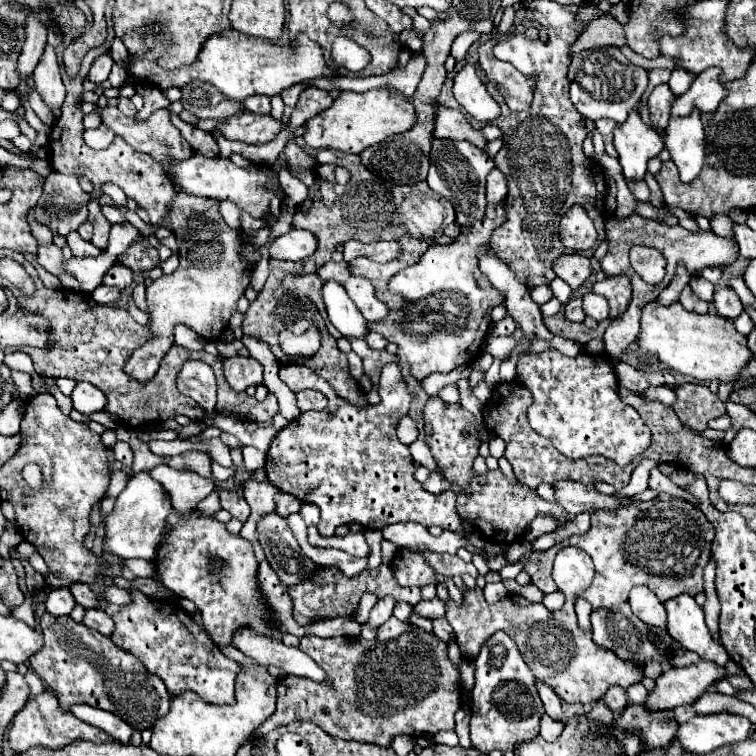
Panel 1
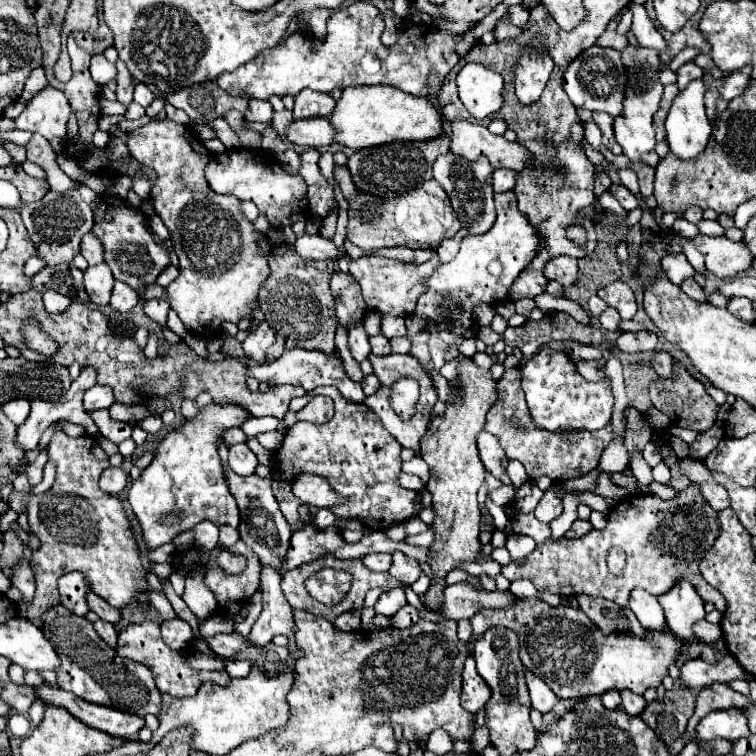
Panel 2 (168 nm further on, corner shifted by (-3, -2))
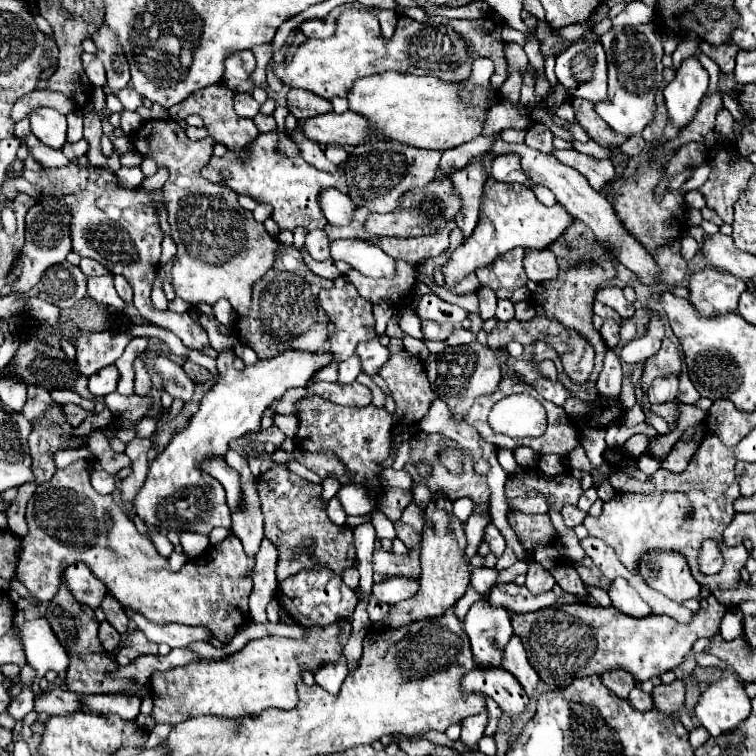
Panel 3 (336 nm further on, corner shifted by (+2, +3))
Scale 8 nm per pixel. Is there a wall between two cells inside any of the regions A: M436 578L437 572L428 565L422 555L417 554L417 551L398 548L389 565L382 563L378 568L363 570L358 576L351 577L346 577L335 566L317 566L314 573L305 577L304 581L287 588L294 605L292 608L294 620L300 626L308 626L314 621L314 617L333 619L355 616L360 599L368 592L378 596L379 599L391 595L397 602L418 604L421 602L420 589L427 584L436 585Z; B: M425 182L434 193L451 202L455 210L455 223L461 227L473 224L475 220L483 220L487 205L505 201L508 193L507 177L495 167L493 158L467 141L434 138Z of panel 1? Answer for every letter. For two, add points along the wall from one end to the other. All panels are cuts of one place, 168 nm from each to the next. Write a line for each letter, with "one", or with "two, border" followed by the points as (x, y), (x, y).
A: two, border (389, 565), (394, 578), (401, 585), (420, 588)
B: two, border (494, 166), (485, 181), (487, 204)

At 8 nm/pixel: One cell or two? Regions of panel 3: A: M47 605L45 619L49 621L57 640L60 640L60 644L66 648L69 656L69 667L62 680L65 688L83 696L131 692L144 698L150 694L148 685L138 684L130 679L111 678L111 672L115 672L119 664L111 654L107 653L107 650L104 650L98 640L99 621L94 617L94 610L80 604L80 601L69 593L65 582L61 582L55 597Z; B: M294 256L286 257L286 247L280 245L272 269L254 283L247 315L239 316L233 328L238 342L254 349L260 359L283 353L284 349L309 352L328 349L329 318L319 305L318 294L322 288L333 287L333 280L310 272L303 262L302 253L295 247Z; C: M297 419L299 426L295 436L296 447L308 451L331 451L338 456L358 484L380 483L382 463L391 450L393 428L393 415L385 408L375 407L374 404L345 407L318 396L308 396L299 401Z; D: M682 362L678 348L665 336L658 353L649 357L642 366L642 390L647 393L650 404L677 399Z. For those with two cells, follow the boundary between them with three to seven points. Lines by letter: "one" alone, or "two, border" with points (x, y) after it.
A: one
B: one
C: one
D: two, border (678, 374), (658, 376), (647, 387), (647, 392)

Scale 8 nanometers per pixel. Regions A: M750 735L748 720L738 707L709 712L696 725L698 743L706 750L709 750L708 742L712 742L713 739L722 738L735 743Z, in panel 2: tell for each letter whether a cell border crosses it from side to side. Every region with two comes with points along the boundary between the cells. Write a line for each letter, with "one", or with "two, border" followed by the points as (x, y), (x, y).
A: one

